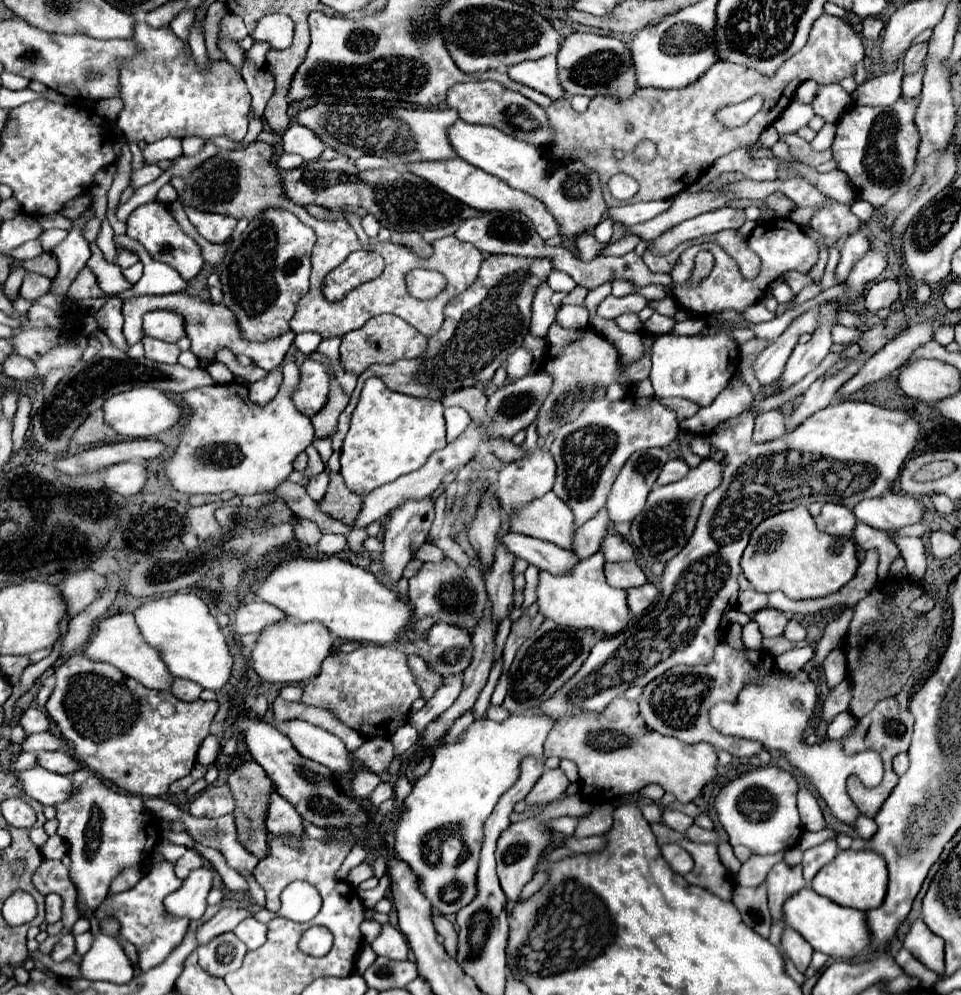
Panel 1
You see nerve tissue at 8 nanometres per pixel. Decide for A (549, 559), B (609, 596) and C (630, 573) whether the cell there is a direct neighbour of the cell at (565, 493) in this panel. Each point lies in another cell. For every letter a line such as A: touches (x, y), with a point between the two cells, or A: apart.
A: apart
B: apart
C: apart

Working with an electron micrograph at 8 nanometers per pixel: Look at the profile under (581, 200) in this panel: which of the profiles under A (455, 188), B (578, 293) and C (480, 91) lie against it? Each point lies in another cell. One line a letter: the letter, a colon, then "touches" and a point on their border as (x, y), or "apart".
A: touches (514, 188)
B: apart
C: touches (503, 131)

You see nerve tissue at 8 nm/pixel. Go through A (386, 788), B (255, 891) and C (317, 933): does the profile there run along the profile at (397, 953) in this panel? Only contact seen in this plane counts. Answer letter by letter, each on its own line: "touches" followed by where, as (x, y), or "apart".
A: apart
B: apart
C: apart

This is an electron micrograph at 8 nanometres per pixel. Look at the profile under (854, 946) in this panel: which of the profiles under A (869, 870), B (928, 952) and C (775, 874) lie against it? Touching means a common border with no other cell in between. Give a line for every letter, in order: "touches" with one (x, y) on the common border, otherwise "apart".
A: touches (835, 901)
B: apart
C: touches (787, 899)

